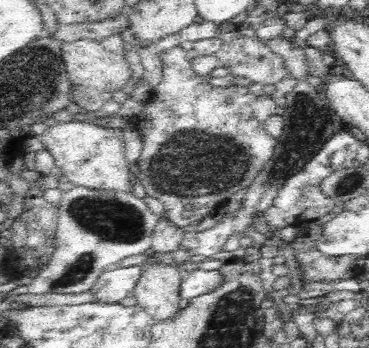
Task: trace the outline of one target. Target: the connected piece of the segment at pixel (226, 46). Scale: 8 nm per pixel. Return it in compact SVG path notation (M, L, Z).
M231 21L217 24L217 37L222 41L221 47L210 56L197 56L191 60L191 67L198 76L212 74L220 67L226 67L231 75L244 76L252 82L259 82L263 85L276 84L276 82L290 76L289 70L284 65L284 60L276 51L255 37L242 36L238 25L238 23Z

